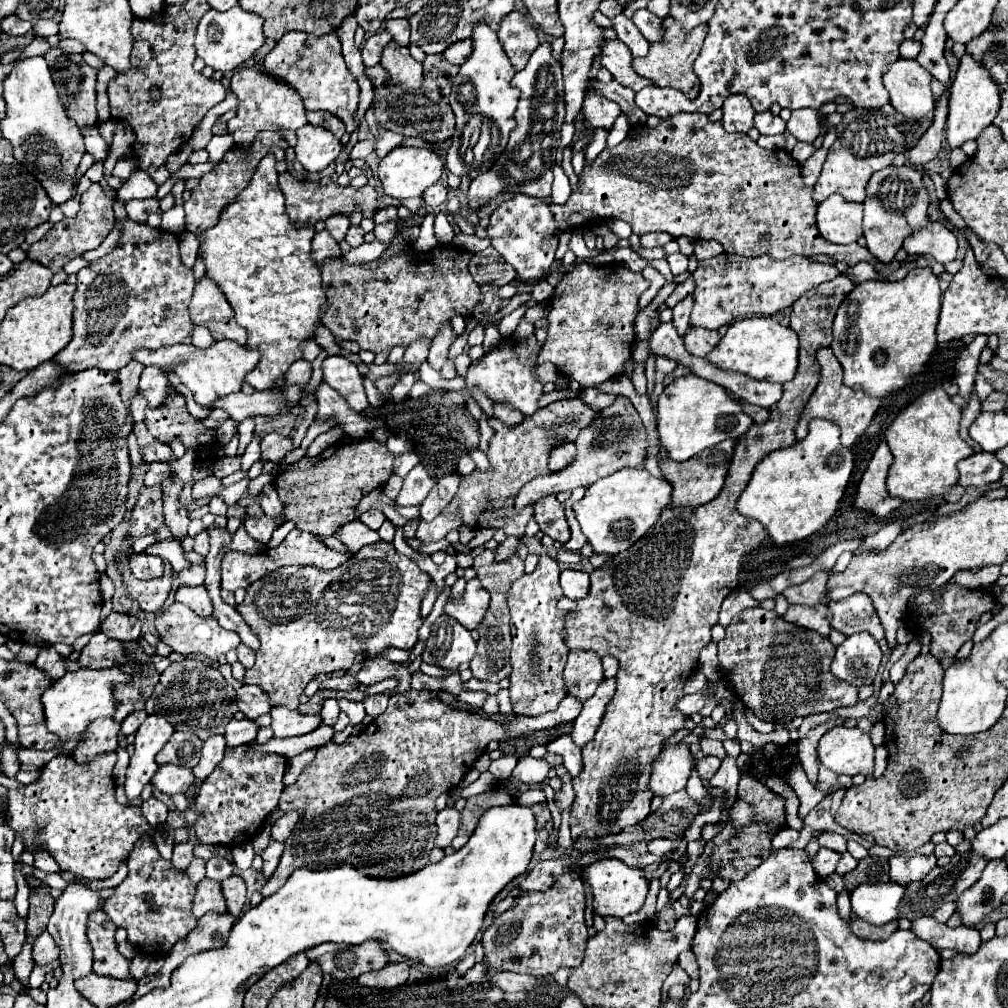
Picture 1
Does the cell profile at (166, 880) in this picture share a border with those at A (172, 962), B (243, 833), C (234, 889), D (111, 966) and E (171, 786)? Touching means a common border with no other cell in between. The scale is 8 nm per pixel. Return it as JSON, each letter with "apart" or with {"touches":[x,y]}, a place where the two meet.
{"A":{"touches":[181,940]},"B":"apart","C":"apart","D":{"touches":[109,917]},"E":"apart"}

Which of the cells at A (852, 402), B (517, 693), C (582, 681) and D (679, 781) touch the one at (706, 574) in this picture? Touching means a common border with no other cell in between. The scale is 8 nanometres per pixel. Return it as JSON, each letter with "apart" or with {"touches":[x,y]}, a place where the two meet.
{"A":{"touches":[813,389]},"B":{"touches":[566,632]},"C":{"touches":[587,649]},"D":{"touches":[651,773]}}

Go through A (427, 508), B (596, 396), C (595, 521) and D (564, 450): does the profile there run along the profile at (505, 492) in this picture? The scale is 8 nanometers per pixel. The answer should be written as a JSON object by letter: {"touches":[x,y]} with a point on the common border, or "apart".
{"A":{"touches":[454,496]},"B":{"touches":[587,405]},"C":"apart","D":{"touches":[553,447]}}

